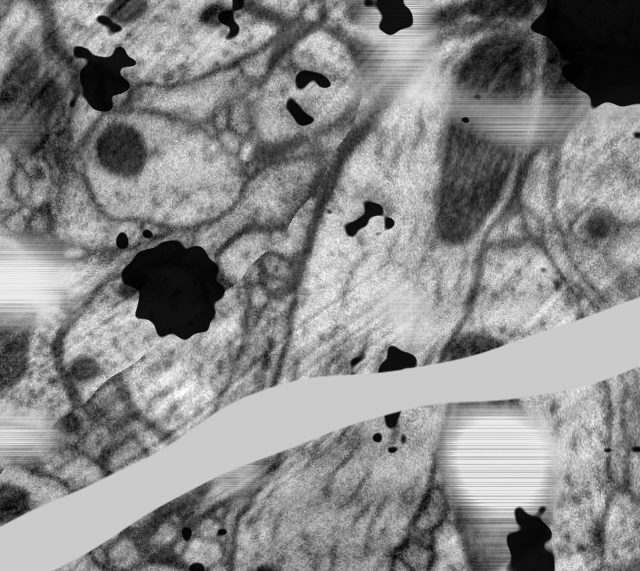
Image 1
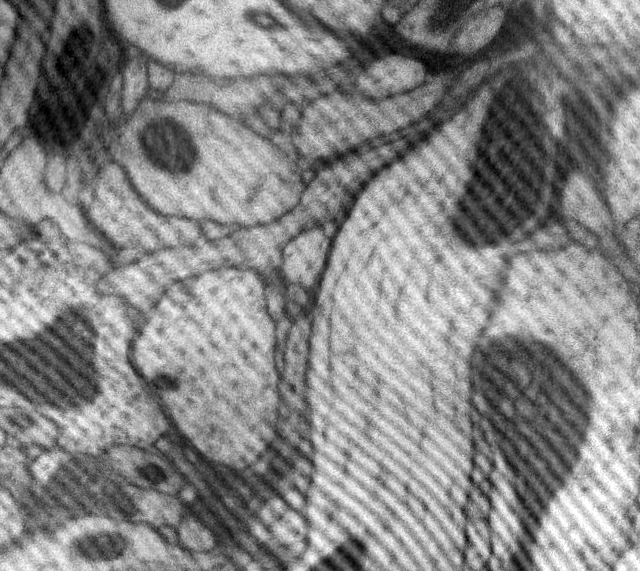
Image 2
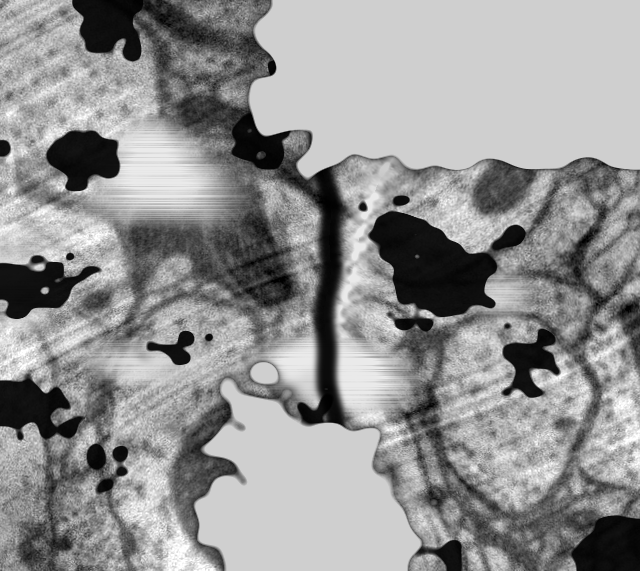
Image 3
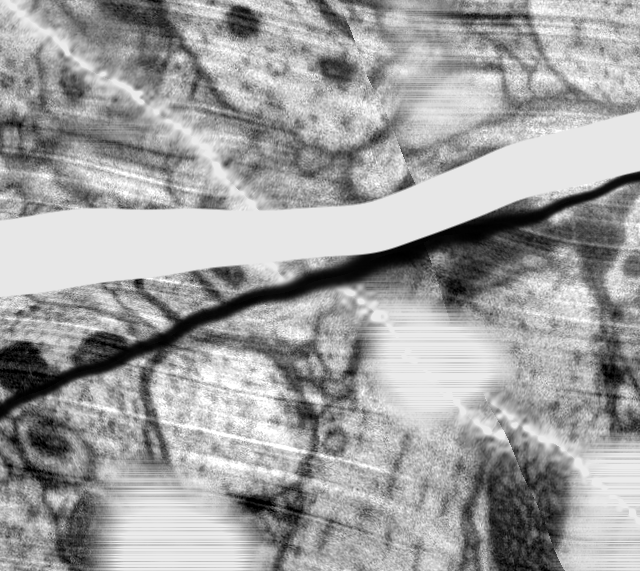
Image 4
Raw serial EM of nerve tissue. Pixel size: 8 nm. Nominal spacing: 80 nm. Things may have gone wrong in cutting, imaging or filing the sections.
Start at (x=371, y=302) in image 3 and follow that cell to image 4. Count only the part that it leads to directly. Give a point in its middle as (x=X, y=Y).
(x=337, y=343)

